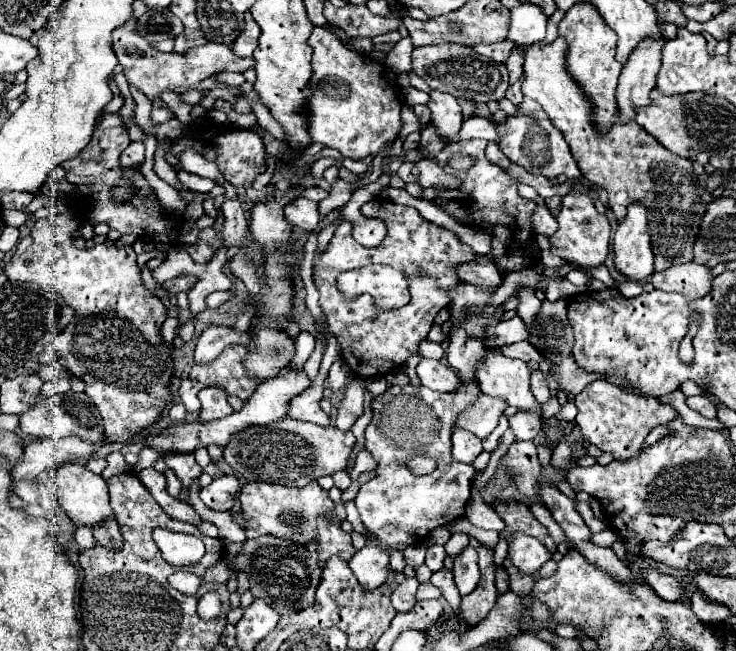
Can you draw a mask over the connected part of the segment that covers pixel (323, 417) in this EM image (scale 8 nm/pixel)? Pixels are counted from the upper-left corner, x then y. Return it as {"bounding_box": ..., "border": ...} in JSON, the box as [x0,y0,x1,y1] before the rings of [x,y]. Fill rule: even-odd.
{"bounding_box":[288,377,330,425],"border":[[[320,377],[316,381],[316,385],[308,387],[306,391],[302,391],[300,395],[296,395],[290,403],[288,403],[288,415],[300,421],[310,421],[310,423],[318,423],[318,425],[330,425],[328,415],[320,409],[318,401],[322,399],[322,381],[324,377]]]}

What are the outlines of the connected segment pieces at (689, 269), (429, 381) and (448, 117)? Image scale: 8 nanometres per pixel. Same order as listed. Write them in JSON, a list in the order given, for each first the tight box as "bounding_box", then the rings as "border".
[{"bounding_box":[651,261,712,299],"border":[[[696,261],[674,265],[662,273],[654,273],[651,283],[660,291],[678,291],[690,299],[698,299],[710,291],[712,269]]]},{"bounding_box":[416,359,458,393],"border":[[[422,359],[416,367],[416,373],[418,373],[422,385],[426,385],[434,391],[448,393],[448,391],[454,391],[454,387],[458,387],[456,373],[444,361]]]},{"bounding_box":[430,89,462,141],"border":[[[438,89],[430,91],[430,103],[432,111],[432,123],[438,129],[438,135],[448,141],[458,141],[458,131],[462,127],[462,107],[454,95],[442,93]]]}]

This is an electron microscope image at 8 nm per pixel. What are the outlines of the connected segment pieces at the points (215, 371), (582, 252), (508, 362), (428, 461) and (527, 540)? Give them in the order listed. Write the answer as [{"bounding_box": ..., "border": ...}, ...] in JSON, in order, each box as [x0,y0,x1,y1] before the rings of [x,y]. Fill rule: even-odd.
[{"bounding_box":[190,345,262,401],"border":[[[228,345],[212,363],[206,367],[192,367],[190,379],[202,383],[202,385],[220,385],[228,389],[228,395],[236,395],[242,401],[248,401],[248,397],[256,391],[256,387],[262,383],[260,379],[248,377],[248,371],[244,367],[246,359],[246,347],[242,345]]]},{"bounding_box":[552,193,610,267],"border":[[[568,193],[562,197],[562,211],[558,215],[558,235],[552,235],[552,251],[560,257],[568,257],[572,263],[580,267],[598,267],[604,263],[608,253],[608,241],[610,241],[610,223],[606,215],[600,215],[592,203],[592,199],[584,193]]]},{"bounding_box":[478,353,540,413],"border":[[[502,353],[486,355],[482,359],[482,365],[478,365],[478,381],[480,381],[482,393],[486,393],[490,397],[496,397],[496,399],[502,399],[508,405],[518,407],[520,411],[540,413],[540,403],[534,399],[534,395],[530,391],[530,369],[524,361],[504,357]]]},{"bounding_box":[408,455,436,475],"border":[[[416,455],[416,457],[410,457],[408,461],[408,467],[416,473],[416,475],[426,475],[430,471],[434,471],[436,463],[432,457],[424,457],[424,455]]]},{"bounding_box":[508,535,552,575],"border":[[[514,535],[508,541],[508,545],[510,545],[508,557],[526,575],[532,575],[534,571],[538,571],[552,557],[550,551],[538,539],[528,535]]]}]

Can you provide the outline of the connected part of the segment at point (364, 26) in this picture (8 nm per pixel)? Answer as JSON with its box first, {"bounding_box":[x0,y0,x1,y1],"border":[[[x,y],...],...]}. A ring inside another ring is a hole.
{"bounding_box":[324,1,400,37],"border":[[[326,1],[324,15],[328,23],[336,23],[340,29],[346,31],[348,37],[376,37],[380,33],[388,33],[392,29],[398,29],[400,15],[394,13],[392,17],[374,15],[368,11],[368,7],[358,5],[346,5],[344,9],[334,7],[330,1]]]}

